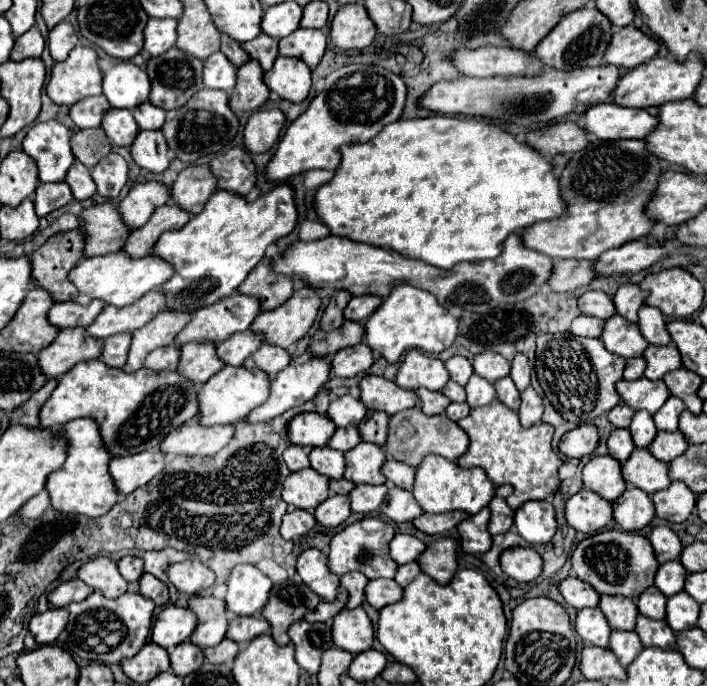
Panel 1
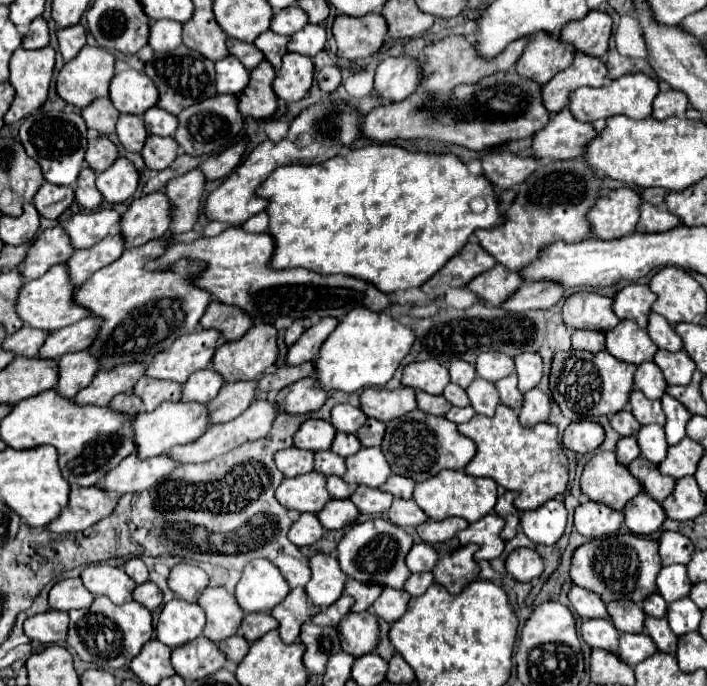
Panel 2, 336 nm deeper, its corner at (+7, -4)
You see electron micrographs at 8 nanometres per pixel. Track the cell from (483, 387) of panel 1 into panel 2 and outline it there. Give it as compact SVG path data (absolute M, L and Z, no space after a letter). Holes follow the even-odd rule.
M475 378L469 384L467 394L469 394L471 406L475 408L477 414L483 414L483 416L493 416L495 414L495 408L499 404L499 394L497 394L495 384L491 384L483 378Z

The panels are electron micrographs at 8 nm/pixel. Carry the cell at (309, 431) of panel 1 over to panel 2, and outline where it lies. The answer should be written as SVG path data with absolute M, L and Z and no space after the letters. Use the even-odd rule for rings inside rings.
M305 420L295 434L295 446L305 450L329 450L337 430L327 420Z

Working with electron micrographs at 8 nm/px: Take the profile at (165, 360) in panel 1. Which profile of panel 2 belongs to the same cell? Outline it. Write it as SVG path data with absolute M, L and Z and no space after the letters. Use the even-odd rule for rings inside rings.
M125 392L125 394L119 394L117 398L113 398L113 402L109 404L109 408L113 412L123 412L123 414L137 414L143 410L143 402L131 394L131 392Z

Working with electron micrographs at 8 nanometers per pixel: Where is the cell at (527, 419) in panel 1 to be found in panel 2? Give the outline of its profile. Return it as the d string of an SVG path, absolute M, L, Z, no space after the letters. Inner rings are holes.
M533 388L525 392L525 402L519 412L519 422L523 426L535 426L539 422L547 422L549 410L551 410L551 404L547 394L541 392L539 388Z

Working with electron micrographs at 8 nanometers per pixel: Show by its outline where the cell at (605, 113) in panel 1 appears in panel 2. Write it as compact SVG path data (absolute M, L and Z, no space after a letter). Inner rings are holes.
M567 108L553 114L545 130L539 130L533 136L533 158L539 162L551 160L573 160L583 154L587 142L595 138L595 130L591 124L579 122L571 116Z

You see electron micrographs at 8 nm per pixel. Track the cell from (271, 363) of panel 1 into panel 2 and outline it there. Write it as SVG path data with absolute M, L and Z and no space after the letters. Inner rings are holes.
M233 382L223 384L219 394L207 404L209 410L209 422L211 424L223 424L233 418L237 418L255 396L255 382Z

